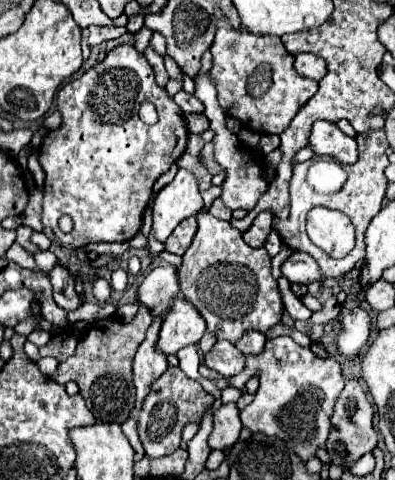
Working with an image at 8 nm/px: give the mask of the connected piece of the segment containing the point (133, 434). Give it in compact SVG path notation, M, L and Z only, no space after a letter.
M128 418L128 420L122 424L122 430L124 430L124 434L128 436L130 444L134 446L134 461L137 462L141 460L144 457L144 449L138 436L136 420L134 420L134 418Z

